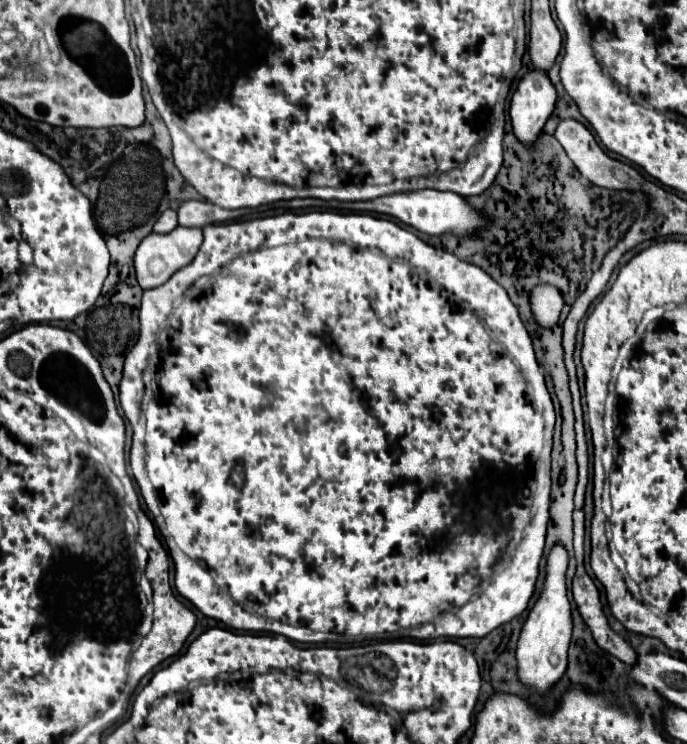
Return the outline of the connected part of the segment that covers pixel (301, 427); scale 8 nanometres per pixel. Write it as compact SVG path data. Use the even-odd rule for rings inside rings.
M326 210L326 211L322 211L322 212L321 212L321 211L313 211L313 212L312 212L312 211L311 211L311 212L307 212L307 213L303 213L303 214L296 214L296 213L293 213L293 212L290 212L290 211L288 211L288 212L285 212L285 213L283 213L283 214L281 214L281 216L267 216L267 217L264 217L264 218L251 218L251 219L248 219L248 220L246 220L246 219L241 219L241 220L239 220L239 222L223 222L223 224L213 224L213 226L205 226L205 228L203 228L203 236L205 236L205 240L203 240L203 244L201 244L201 250L199 250L199 252L197 252L197 256L195 256L195 258L193 258L193 262L191 262L191 264L187 264L187 266L185 266L185 268L181 268L181 270L177 270L177 272L175 272L175 274L173 274L173 276L171 276L171 278L169 278L169 280L167 280L167 282L165 282L165 284L163 284L163 286L159 286L159 288L155 288L155 290L145 290L145 292L143 292L143 298L141 298L141 308L139 308L139 322L141 322L141 334L139 334L139 340L137 340L137 344L135 344L135 346L133 346L133 348L131 348L131 352L129 352L129 354L127 354L127 356L125 356L125 368L123 368L123 378L121 378L121 382L119 382L119 404L121 404L121 408L123 408L123 412L125 412L125 418L127 418L127 420L129 420L129 424L131 424L131 428L133 428L133 442L131 442L131 458L129 458L129 466L131 466L131 472L133 472L133 478L135 478L135 480L136 480L136 482L137 482L137 484L138 484L138 487L139 487L139 490L140 490L140 494L141 494L141 496L142 496L142 497L143 497L143 499L144 499L144 500L145 500L145 503L146 503L146 505L147 505L147 508L148 508L148 510L149 510L149 511L150 511L150 512L151 512L151 513L150 513L150 516L151 516L151 518L152 518L152 520L153 520L153 522L154 522L154 524L155 524L155 525L157 525L157 527L158 527L158 529L159 529L159 530L160 530L160 534L161 534L161 536L162 536L162 538L163 538L163 540L164 540L164 541L165 541L165 544L166 544L166 547L167 547L167 548L168 548L168 552L169 552L169 555L170 555L170 558L171 558L171 560L172 560L172 561L173 561L173 564L175 564L175 588L177 588L177 592L179 592L179 594L181 594L181 596L183 596L183 598L187 598L187 600L189 600L189 602L191 602L191 604L193 604L193 606L195 606L195 608L197 608L197 610L201 610L201 612L203 612L203 614L205 614L205 616L209 616L209 618L215 618L215 620L219 620L219 622L223 622L223 624L225 624L225 626L229 626L229 628L233 628L233 630L245 630L245 632L271 632L271 634L281 634L281 636L285 636L285 638L289 638L289 640L291 640L291 641L293 641L293 642L303 642L303 644L326 644L326 643L340 643L340 644L347 644L347 646L349 646L349 645L350 645L350 644L351 644L351 646L352 646L352 645L355 645L355 644L356 644L356 645L360 645L360 644L362 644L362 643L364 643L364 646L365 646L365 645L369 645L369 644L371 644L371 643L372 643L372 644L373 644L373 643L375 643L375 642L376 642L376 641L377 641L377 640L378 640L378 641L382 641L382 640L385 640L385 638L387 638L387 640L395 640L395 638L417 638L417 640L433 640L433 638L483 638L483 636L487 636L487 634L489 634L489 632L493 632L493 630L495 630L495 628L497 628L497 626L501 626L501 624L505 624L505 622L509 622L509 620L513 620L513 618L515 618L515 616L519 616L519 614L521 614L521 612L523 612L523 610L525 610L525 608L527 608L527 604L529 604L529 600L531 600L531 596L533 596L533 592L535 592L535 584L537 584L537 578L539 578L539 562L541 562L541 558L543 558L543 548L545 548L545 534L547 534L547 522L549 522L549 506L551 506L551 484L552 484L552 479L551 479L551 451L552 451L552 446L553 446L553 440L552 440L552 438L553 438L553 430L554 430L554 426L555 426L555 422L556 422L556 412L555 412L555 409L554 409L554 405L553 405L553 402L551 402L551 396L549 396L549 390L547 390L547 386L545 386L545 376L543 376L543 372L541 372L541 368L539 368L539 364L537 364L537 360L535 360L535 352L533 352L533 346L531 346L531 342L529 342L529 334L527 334L527 330L525 330L525 326L523 326L523 322L521 322L521 318L519 318L519 312L517 312L517 308L515 308L515 306L513 306L513 302L511 302L511 300L509 300L509 296L507 296L507 292L505 292L505 290L503 290L503 288L501 288L501 286L499 286L499 284L497 284L497 282L495 282L495 280L493 280L493 278L491 278L491 276L489 276L489 274L487 274L487 272L483 272L483 270L481 270L481 268L479 268L479 266L475 266L475 264L467 264L467 262L463 262L463 260L459 260L459 258L457 258L457 256L455 256L455 254L451 254L451 252L445 252L445 250L439 250L439 248L433 248L433 246L429 246L429 244L427 244L427 242L423 242L423 240L421 240L421 238L419 238L419 236L415 236L415 234L413 234L413 232L409 232L409 230L405 230L405 228L401 228L401 226L397 226L397 224L395 224L395 222L391 222L391 220L383 220L383 218L373 218L373 216L369 216L369 214L365 214L365 213L364 213L364 214L358 214L358 213L356 213L356 214L354 214L354 213L343 213L343 212L338 212L338 211L333 211L333 210ZM213 516L223 516L223 518L225 518L225 520L223 520L223 524L225 524L225 532L223 532L223 530L221 530L221 534L217 534L217 532L219 532L219 530L215 530L215 528L217 528L217 526L219 526L219 520L217 520L217 518L215 518L215 520L213 520ZM479 580L487 580L487 582L483 582L483 592L479 592L479 584L475 584L475 582L479 582Z

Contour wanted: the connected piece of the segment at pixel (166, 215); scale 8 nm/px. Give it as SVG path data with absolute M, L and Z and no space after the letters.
M167 210L167 212L163 212L163 214L159 216L159 220L155 222L153 232L157 232L157 234L167 234L167 232L171 232L175 226L177 226L177 212L175 212L175 210Z

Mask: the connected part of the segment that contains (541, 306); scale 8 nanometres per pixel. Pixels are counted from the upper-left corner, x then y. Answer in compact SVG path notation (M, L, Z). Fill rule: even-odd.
M549 284L537 286L531 292L531 308L533 308L535 320L541 326L551 328L559 320L559 314L563 308L563 296L555 286L549 286Z

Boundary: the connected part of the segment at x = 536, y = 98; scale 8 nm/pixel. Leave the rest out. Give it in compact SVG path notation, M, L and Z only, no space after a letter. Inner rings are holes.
M531 70L519 82L511 98L511 126L513 134L525 148L533 148L541 136L547 118L551 116L557 100L557 90L549 76L539 70Z

